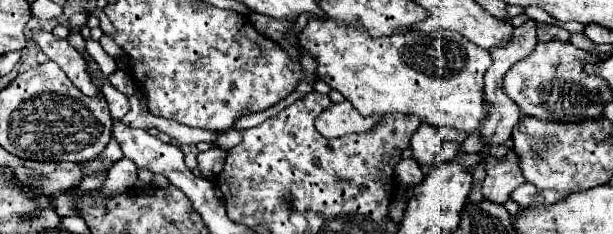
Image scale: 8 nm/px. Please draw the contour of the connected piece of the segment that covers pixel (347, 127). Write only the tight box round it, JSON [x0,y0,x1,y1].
[315,100,381,138]

